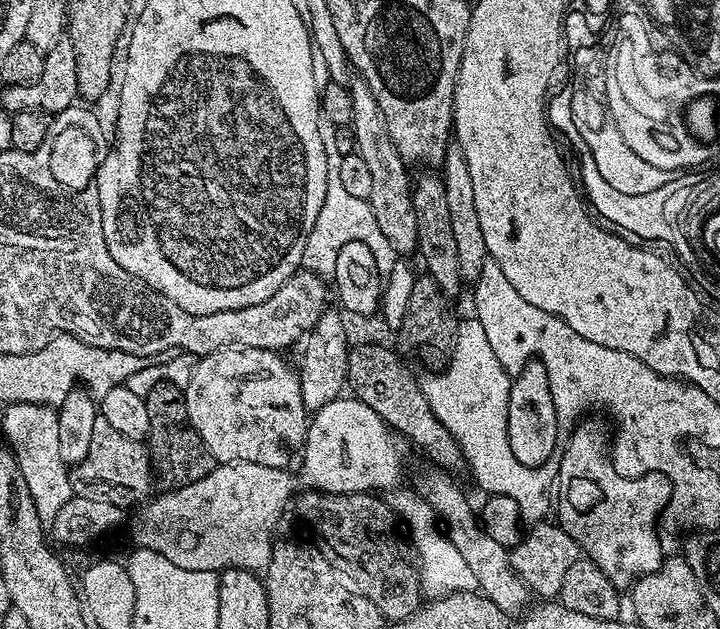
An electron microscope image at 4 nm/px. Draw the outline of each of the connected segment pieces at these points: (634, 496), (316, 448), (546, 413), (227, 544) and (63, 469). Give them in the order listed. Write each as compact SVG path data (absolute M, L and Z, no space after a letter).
M584 418L571 429L572 437L558 456L558 483L554 488L554 516L560 528L574 538L577 549L593 560L617 590L624 590L662 563L656 519L674 500L672 480L661 472L638 478L618 474L612 465L610 428L596 418Z
M341 398L330 402L314 413L308 426L308 437L304 440L302 453L303 487L308 490L341 492L342 494L351 492L384 494L384 491L387 493L399 485L396 483L404 472L404 452L400 449L400 443L402 443L401 437L388 427L381 416L374 414L374 410L370 410L370 406L366 406L363 400Z
M533 358L521 372L515 373L508 399L508 441L514 458L522 466L537 468L553 459L557 451L556 439L562 432L554 410L551 382L547 377L548 364L539 358Z
M254 462L217 464L210 474L206 474L206 478L190 482L190 486L164 490L161 496L153 495L139 509L141 512L132 524L133 545L162 554L166 562L174 562L174 566L182 566L182 570L206 570L219 574L226 568L267 569L277 535L276 527L284 516L284 507L287 504L289 507L297 491L290 473L288 468L258 466Z
M14 403L7 405L2 418L2 428L9 447L16 455L30 496L34 500L38 518L44 529L51 529L58 511L75 495L68 465L59 451L58 410L53 405Z

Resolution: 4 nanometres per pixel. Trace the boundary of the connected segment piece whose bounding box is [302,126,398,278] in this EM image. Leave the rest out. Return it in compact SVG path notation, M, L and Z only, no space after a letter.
M328 126L322 131L322 142L326 150L326 166L328 167L328 181L326 182L326 198L322 202L322 210L318 210L318 218L314 221L314 230L310 230L310 238L306 238L306 250L302 250L303 271L312 272L316 276L332 278L334 266L337 265L338 252L346 242L364 242L374 254L374 260L382 277L386 278L390 270L394 270L394 262L398 259L398 253L390 243L386 234L378 227L378 221L374 219L374 210L368 205L368 201L357 198L346 191L342 183L342 154L338 154L334 139L335 127Z

